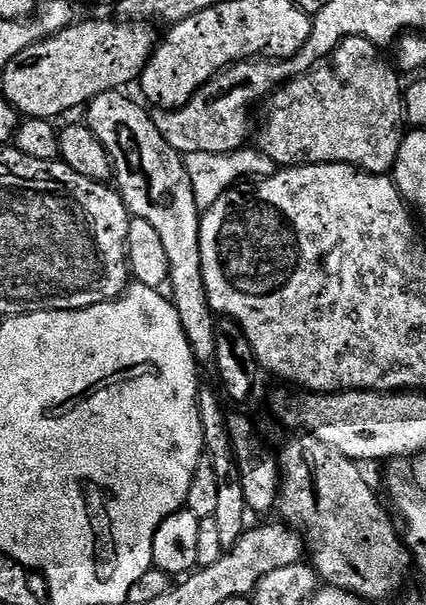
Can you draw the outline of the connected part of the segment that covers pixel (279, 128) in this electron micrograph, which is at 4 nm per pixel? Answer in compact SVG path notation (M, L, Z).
M359 35L348 36L333 48L324 65L318 65L308 74L294 78L274 90L271 95L273 112L261 131L262 153L267 158L274 159L277 165L297 165L302 161L351 163L354 167L371 171L375 175L386 174L397 156L397 119L399 123L403 111L403 91L400 86L397 88L394 68L389 68L377 51L380 51L378 44L372 43L370 39L363 39Z

